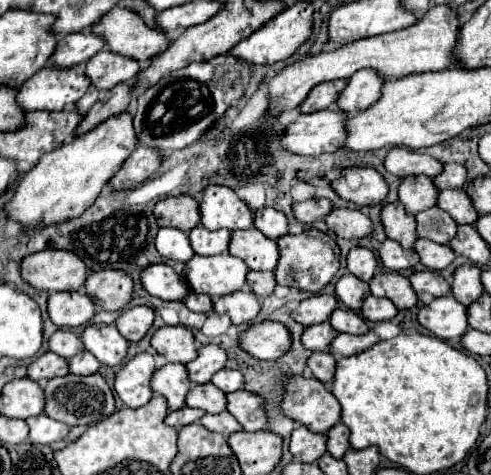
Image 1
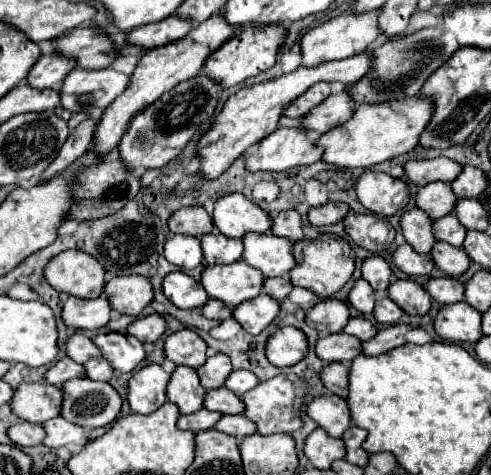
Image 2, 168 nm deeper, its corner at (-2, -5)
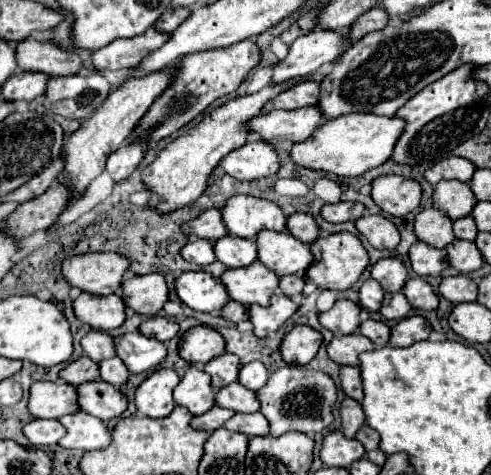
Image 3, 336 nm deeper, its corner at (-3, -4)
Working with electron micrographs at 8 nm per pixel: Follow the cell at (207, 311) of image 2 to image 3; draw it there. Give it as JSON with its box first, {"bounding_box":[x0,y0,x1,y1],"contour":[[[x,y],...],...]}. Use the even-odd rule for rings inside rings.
{"bounding_box":[222,300,248,322],"contour":[[[230,300],[224,308],[222,308],[222,318],[230,320],[230,322],[240,322],[240,320],[246,320],[248,314],[246,314],[246,306],[236,302],[236,300]]]}

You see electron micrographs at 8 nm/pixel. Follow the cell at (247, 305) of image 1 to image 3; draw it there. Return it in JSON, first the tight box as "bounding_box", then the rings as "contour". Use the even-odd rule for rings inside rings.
{"bounding_box":[250,296,300,338],"contour":[[[272,296],[272,302],[268,308],[252,304],[250,306],[250,322],[254,324],[254,334],[264,338],[270,332],[276,332],[300,306],[290,300],[288,296]]]}

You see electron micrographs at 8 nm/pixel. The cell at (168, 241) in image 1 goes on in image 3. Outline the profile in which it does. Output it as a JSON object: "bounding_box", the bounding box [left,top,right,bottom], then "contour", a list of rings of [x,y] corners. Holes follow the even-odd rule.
{"bounding_box":[182,238,216,266],"contour":[[[190,238],[190,242],[182,248],[182,258],[188,262],[194,262],[198,266],[206,266],[212,264],[216,260],[214,254],[214,244],[210,240],[202,240],[202,238]]]}

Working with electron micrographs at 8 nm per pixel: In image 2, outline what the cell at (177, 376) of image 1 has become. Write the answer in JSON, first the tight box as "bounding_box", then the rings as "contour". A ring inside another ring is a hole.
{"bounding_box":[167,367,205,413],"contour":[[[177,367],[167,383],[167,397],[179,407],[179,413],[195,413],[203,407],[205,389],[191,367]]]}

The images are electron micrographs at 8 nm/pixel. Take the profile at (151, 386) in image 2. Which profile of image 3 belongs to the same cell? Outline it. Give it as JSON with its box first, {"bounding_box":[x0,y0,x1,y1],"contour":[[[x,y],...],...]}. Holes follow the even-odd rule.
{"bounding_box":[136,370,180,418],"contour":[[[156,370],[150,374],[136,390],[136,408],[142,416],[148,418],[166,418],[176,402],[172,398],[172,390],[178,386],[180,378],[174,370]]]}

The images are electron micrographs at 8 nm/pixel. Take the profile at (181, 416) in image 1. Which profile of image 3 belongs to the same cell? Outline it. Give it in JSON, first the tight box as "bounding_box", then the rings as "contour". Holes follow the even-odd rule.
{"bounding_box":[192,406,236,432],"contour":[[[214,406],[212,410],[208,410],[206,414],[202,416],[194,416],[192,420],[192,426],[196,430],[206,430],[206,432],[214,432],[216,428],[222,428],[226,420],[230,420],[236,412],[234,410],[226,410],[226,408],[220,408],[220,406]]]}

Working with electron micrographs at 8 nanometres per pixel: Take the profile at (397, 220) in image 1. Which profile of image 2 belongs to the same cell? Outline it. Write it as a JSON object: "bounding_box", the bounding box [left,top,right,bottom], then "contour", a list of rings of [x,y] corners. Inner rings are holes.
{"bounding_box":[401,209,435,253],"contour":[[[409,209],[401,215],[401,229],[407,239],[407,243],[419,251],[419,253],[429,253],[435,237],[431,233],[431,219],[425,215],[421,209]]]}

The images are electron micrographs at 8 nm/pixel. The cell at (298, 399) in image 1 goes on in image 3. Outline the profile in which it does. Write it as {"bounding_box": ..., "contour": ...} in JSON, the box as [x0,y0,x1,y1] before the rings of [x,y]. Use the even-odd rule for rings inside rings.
{"bounding_box":[340,398,366,438],"contour":[[[346,398],[342,402],[342,408],[340,408],[340,416],[342,416],[342,434],[346,438],[354,438],[356,432],[362,428],[362,424],[366,422],[364,418],[364,410],[362,410],[362,404],[352,400],[352,398]]]}

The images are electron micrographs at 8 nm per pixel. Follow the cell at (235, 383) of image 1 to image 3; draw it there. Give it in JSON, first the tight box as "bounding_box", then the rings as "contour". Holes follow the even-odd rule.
{"bounding_box":[238,362,270,390],"contour":[[[250,362],[246,366],[240,368],[240,378],[238,382],[244,384],[248,390],[260,390],[270,378],[270,372],[266,370],[266,366],[262,362]]]}

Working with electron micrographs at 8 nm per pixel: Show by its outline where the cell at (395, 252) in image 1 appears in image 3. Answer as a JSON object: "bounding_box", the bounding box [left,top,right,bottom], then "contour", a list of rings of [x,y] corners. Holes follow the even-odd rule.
{"bounding_box":[410,242,450,276],"contour":[[[416,242],[410,248],[410,262],[418,276],[440,276],[450,266],[446,250],[438,250],[426,242]]]}

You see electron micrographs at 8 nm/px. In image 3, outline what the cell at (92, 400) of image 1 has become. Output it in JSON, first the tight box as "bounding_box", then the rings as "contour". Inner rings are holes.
{"bounding_box":[78,380,128,422],"contour":[[[94,380],[78,386],[78,404],[84,412],[108,422],[126,410],[128,400],[116,386]]]}

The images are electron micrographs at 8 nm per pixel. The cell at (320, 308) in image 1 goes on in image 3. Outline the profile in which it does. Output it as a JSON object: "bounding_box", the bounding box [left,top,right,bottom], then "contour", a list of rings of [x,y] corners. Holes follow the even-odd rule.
{"bounding_box":[320,300,360,336],"contour":[[[338,300],[328,312],[320,314],[320,324],[332,330],[336,336],[346,336],[356,332],[360,326],[360,306],[350,300]]]}

